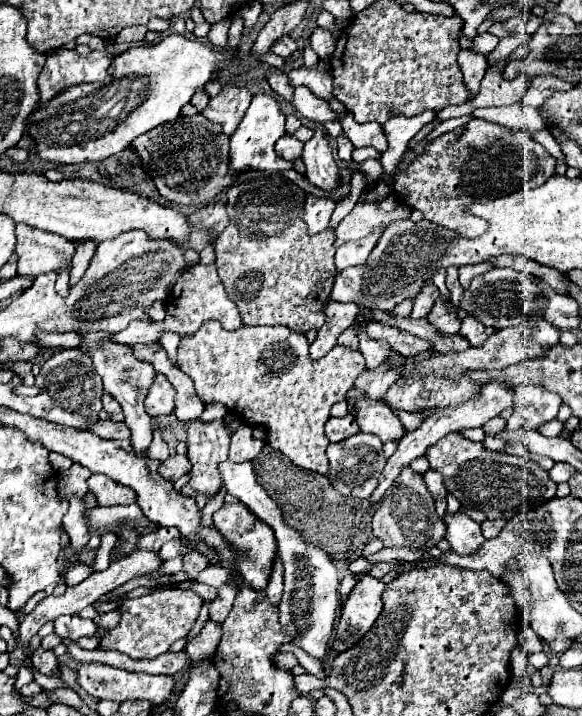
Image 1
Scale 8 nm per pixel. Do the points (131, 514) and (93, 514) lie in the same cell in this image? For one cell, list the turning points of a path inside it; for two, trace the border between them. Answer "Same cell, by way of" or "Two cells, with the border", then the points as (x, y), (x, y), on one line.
Same cell, by way of (113, 517)

